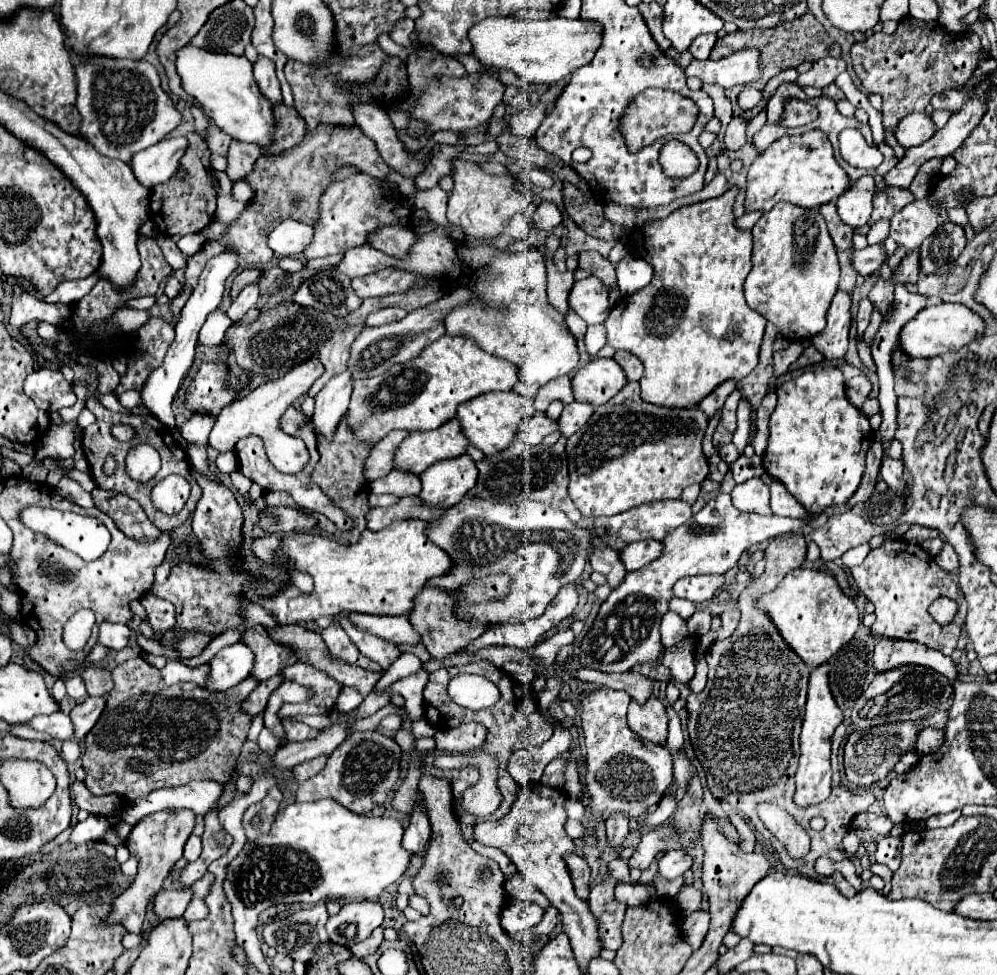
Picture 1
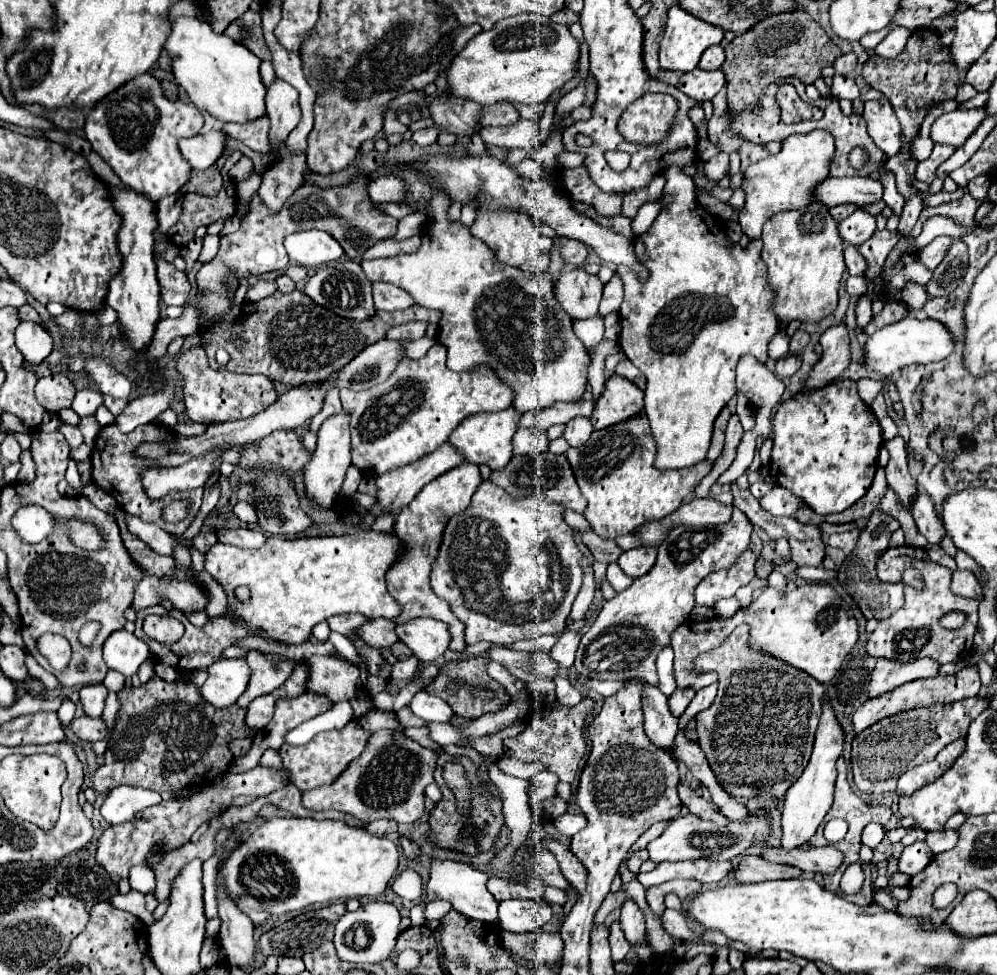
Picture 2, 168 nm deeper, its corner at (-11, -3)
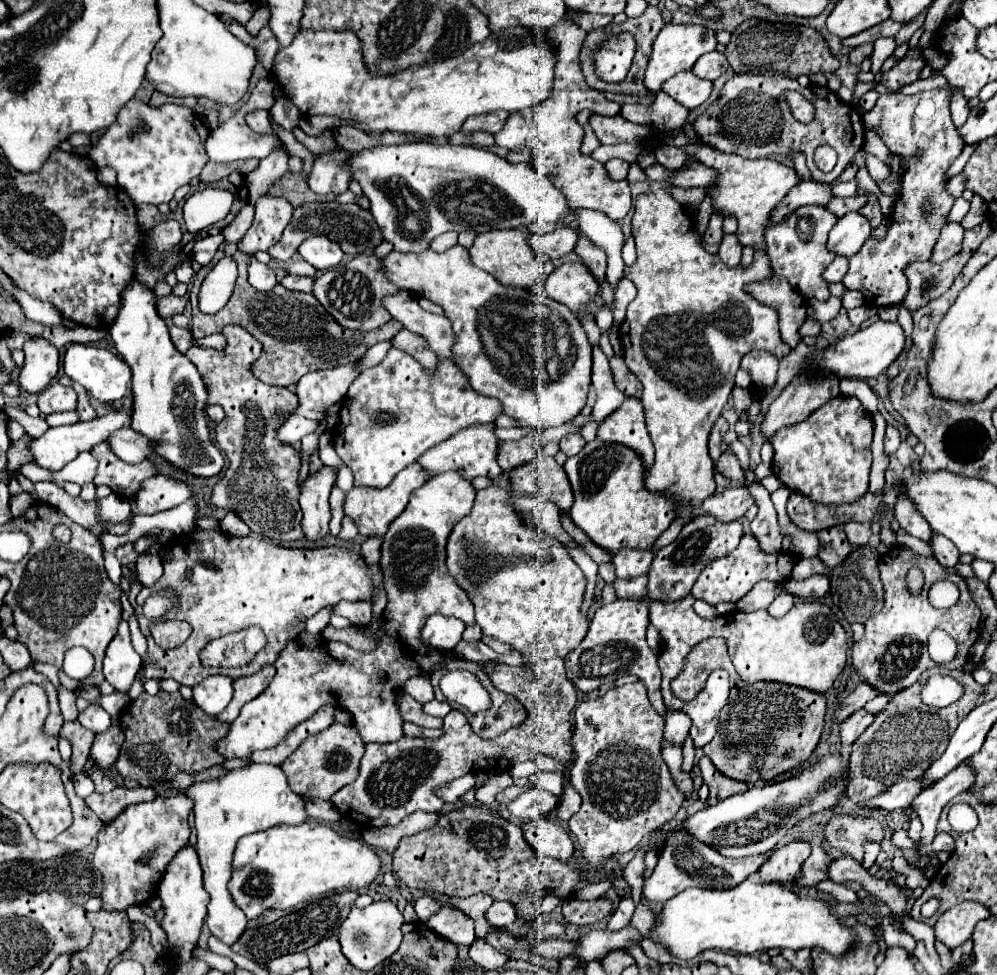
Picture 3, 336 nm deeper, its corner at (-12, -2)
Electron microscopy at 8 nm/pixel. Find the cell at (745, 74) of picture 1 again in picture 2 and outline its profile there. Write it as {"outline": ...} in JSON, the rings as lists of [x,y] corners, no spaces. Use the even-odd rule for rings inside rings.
{"outline":[[[697,67],[689,73],[685,73],[677,87],[701,103],[705,99],[713,99],[725,85],[727,85],[727,77],[721,69],[703,71]]]}

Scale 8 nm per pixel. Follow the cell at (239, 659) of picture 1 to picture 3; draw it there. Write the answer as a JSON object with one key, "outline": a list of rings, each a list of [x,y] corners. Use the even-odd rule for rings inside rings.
{"outline":[[[210,676],[210,678],[204,678],[198,686],[192,688],[194,694],[192,694],[192,702],[204,710],[206,714],[220,714],[230,698],[232,698],[232,680],[226,678],[226,676]]]}

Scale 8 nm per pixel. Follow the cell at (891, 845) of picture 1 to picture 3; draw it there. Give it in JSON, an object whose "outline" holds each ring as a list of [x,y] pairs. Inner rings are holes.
{"outline":[[[966,758],[964,762],[960,762],[960,766],[956,766],[956,770],[952,774],[948,774],[948,778],[934,782],[932,786],[928,786],[928,790],[922,790],[912,800],[910,808],[918,814],[918,818],[922,820],[922,826],[924,826],[922,840],[920,840],[922,846],[926,846],[934,840],[936,822],[938,822],[940,810],[946,806],[946,802],[950,802],[952,798],[956,798],[958,794],[968,790],[968,786],[972,786],[972,766],[968,766],[968,758]]]}

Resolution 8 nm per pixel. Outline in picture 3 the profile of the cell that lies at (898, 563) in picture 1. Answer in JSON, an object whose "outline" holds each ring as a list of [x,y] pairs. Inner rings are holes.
{"outline":[[[892,548],[890,558],[880,562],[880,580],[884,584],[884,608],[866,620],[864,636],[854,642],[852,646],[852,664],[858,676],[868,682],[868,686],[876,686],[878,694],[896,694],[908,686],[912,686],[922,672],[934,668],[936,664],[930,660],[926,650],[928,634],[936,628],[950,632],[950,636],[958,644],[958,656],[954,662],[946,664],[944,668],[960,670],[966,664],[970,646],[978,640],[980,634],[980,608],[972,600],[968,584],[958,574],[948,574],[938,564],[934,556],[922,556],[908,548]],[[910,568],[920,568],[924,574],[924,588],[922,594],[912,596],[906,586],[906,574]],[[936,580],[952,580],[960,588],[960,600],[946,610],[938,610],[928,602],[928,588]]]}

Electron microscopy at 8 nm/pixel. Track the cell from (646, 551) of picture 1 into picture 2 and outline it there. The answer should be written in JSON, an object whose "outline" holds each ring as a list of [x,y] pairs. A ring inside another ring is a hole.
{"outline":[[[637,547],[637,549],[629,549],[619,557],[619,567],[633,579],[643,577],[645,573],[649,573],[649,569],[655,565],[657,559],[657,549],[653,547]]]}

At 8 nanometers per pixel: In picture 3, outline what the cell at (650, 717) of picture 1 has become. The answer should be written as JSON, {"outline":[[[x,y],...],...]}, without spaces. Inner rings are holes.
{"outline":[[[702,756],[702,760],[700,760],[700,774],[704,778],[704,784],[710,788],[710,796],[706,802],[708,806],[714,806],[716,802],[720,802],[722,798],[728,798],[732,794],[740,794],[740,792],[748,790],[746,782],[732,780],[728,776],[720,774],[706,756]]]}

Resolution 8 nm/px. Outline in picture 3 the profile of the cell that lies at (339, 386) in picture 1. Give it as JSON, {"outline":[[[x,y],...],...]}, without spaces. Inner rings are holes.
{"outline":[[[324,466],[318,474],[312,474],[302,484],[300,492],[300,506],[304,512],[302,518],[302,532],[308,540],[322,540],[330,530],[330,506],[328,496],[336,482],[336,470],[330,466]]]}

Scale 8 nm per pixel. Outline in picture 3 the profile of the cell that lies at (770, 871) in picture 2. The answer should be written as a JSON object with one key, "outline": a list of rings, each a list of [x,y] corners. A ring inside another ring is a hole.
{"outline":[[[812,846],[812,854],[808,856],[808,860],[802,866],[802,876],[800,876],[800,886],[814,886],[816,882],[828,880],[828,862],[832,862],[834,858],[822,850],[822,846]]]}

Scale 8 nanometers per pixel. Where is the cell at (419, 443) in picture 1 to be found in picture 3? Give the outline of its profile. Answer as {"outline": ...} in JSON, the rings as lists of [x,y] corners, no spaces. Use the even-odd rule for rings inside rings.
{"outline":[[[412,464],[404,468],[386,488],[372,490],[372,488],[352,488],[344,498],[344,516],[352,518],[352,522],[358,526],[358,534],[364,538],[378,536],[382,538],[388,532],[388,526],[402,514],[402,510],[408,504],[410,494],[420,488],[428,478],[424,476],[424,470],[420,470],[418,464]]]}

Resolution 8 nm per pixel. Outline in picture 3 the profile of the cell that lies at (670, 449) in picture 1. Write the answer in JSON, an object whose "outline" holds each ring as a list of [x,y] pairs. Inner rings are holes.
{"outline":[[[600,440],[588,442],[580,454],[566,460],[564,470],[574,490],[572,522],[610,554],[622,548],[650,548],[676,516],[676,504],[666,494],[652,494],[644,488],[644,464],[626,446],[606,446]]]}

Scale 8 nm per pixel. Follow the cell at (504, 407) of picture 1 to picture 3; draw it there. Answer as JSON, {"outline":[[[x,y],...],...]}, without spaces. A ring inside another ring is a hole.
{"outline":[[[488,424],[488,426],[470,426],[470,428],[464,428],[464,430],[456,432],[452,438],[440,442],[432,450],[424,452],[418,458],[418,464],[428,474],[428,478],[438,476],[438,474],[448,472],[448,470],[462,472],[462,478],[468,478],[468,480],[472,480],[476,476],[494,478],[494,476],[498,476],[502,472],[500,466],[498,466],[498,462],[496,462],[496,452],[498,452],[498,438],[494,436],[494,424]]]}

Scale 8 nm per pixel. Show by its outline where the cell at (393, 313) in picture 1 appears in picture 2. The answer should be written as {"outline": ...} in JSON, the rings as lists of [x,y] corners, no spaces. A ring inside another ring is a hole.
{"outline":[[[423,321],[401,323],[401,325],[391,327],[387,331],[387,337],[389,339],[421,339],[425,333],[425,327],[427,327],[427,323],[423,323]]]}

